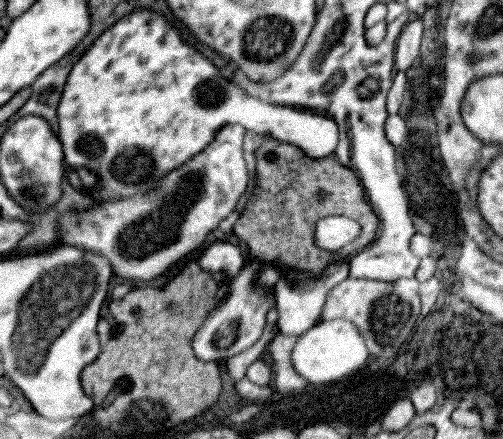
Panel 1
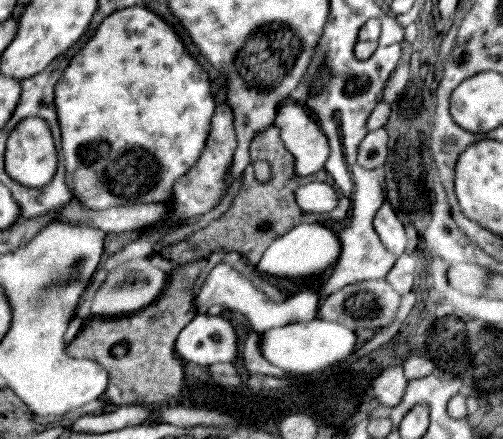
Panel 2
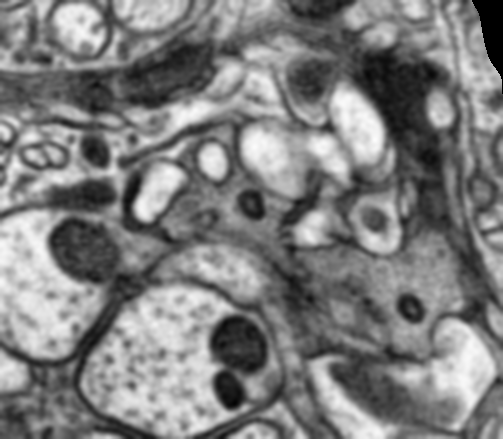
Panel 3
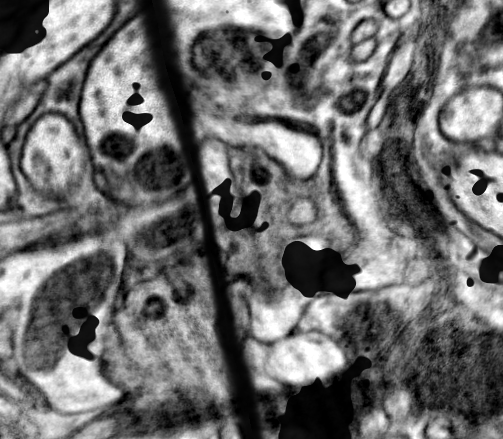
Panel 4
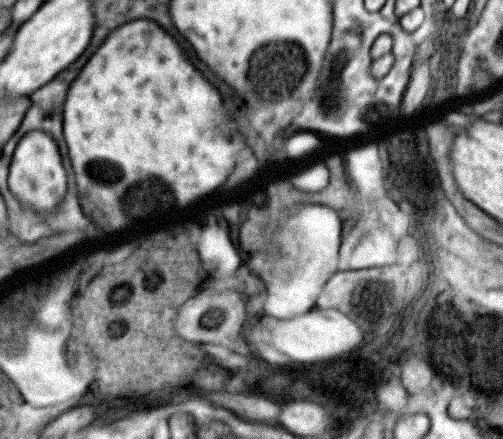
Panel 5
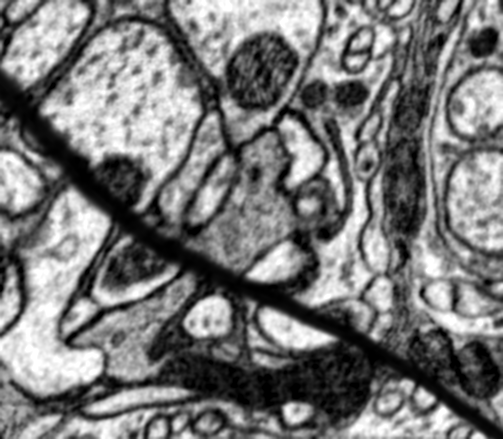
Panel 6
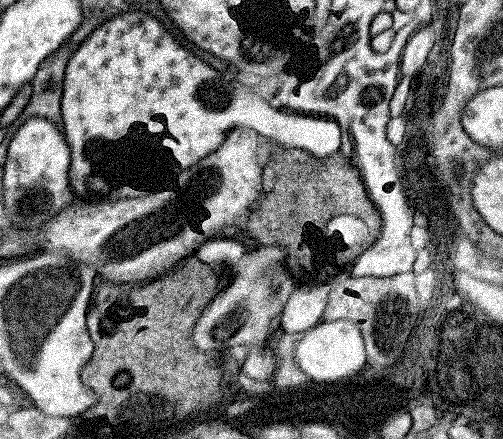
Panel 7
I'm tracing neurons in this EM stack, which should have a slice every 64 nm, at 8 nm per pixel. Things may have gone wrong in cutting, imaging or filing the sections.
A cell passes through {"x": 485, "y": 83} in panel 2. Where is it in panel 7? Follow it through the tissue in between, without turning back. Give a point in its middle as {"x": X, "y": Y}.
{"x": 497, "y": 119}

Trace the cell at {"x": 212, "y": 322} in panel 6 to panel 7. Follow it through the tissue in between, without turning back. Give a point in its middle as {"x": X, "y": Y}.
{"x": 240, "y": 314}

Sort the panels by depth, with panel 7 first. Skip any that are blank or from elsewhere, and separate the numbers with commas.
7, 1, 4, 5, 3, 2, 6

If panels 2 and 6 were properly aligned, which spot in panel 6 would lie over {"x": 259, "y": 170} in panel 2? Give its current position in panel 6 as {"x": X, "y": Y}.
{"x": 253, "y": 174}

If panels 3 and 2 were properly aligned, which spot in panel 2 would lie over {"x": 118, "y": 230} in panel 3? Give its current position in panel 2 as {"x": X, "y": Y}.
{"x": 278, "y": 88}

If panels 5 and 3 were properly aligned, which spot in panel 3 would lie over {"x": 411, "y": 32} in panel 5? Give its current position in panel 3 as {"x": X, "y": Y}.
{"x": 14, "y": 129}

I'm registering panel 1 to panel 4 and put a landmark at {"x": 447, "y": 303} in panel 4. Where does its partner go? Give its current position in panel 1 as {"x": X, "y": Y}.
{"x": 450, "y": 300}

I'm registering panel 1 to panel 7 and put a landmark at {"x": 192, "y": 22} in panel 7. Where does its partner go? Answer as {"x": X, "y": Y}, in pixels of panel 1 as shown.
{"x": 197, "y": 18}

